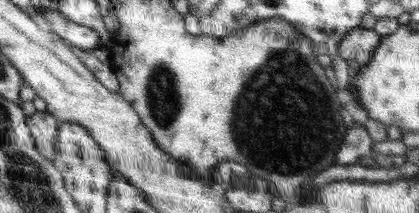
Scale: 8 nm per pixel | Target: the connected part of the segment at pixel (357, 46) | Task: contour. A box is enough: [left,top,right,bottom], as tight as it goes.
[339,26,381,66]

